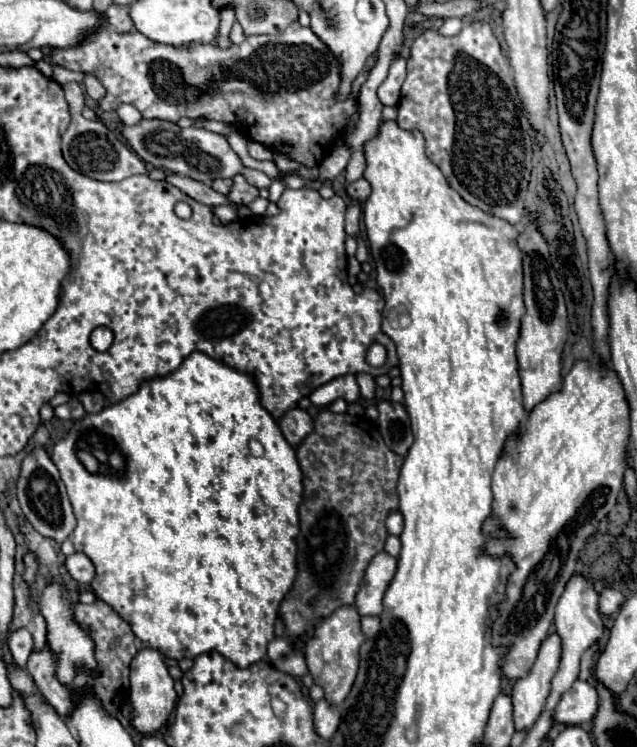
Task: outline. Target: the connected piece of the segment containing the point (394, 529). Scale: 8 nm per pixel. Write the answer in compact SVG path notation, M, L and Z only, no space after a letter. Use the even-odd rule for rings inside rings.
M392 511L392 513L388 515L386 529L388 529L390 535L400 535L400 533L402 533L402 515L400 515L400 511Z

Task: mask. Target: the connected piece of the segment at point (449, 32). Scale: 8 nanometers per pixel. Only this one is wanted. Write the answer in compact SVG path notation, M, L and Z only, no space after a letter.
M444 19L444 23L440 25L438 33L444 35L444 37L454 37L454 35L460 33L460 29L462 29L462 21L460 19Z

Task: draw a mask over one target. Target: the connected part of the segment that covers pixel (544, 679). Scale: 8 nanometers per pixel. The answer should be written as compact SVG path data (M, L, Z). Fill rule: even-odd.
M554 633L542 641L532 671L524 679L518 679L512 689L516 731L530 729L538 715L542 713L546 697L550 693L550 681L558 669L558 663L560 663L560 637Z

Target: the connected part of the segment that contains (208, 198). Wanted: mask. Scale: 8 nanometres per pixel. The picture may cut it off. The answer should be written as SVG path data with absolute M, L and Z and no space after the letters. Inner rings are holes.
M168 173L166 177L168 183L172 183L174 187L178 187L180 191L184 191L186 195L190 195L192 199L208 205L208 207L216 207L216 205L224 205L224 203L230 203L226 195L214 191L210 185L204 185L200 181L194 181L190 177L184 177L184 175L174 175L174 173Z

